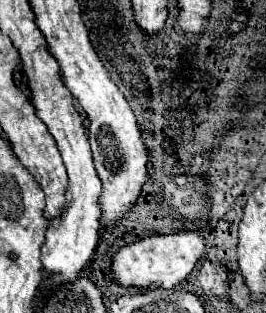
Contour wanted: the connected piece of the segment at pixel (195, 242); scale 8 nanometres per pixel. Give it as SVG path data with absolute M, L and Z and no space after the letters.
M179 232L179 234L169 234L169 236L155 234L155 236L147 236L139 242L119 248L119 252L111 260L109 274L115 284L125 286L125 288L171 290L189 276L189 272L195 268L195 262L201 258L203 252L205 252L205 242L199 232Z

